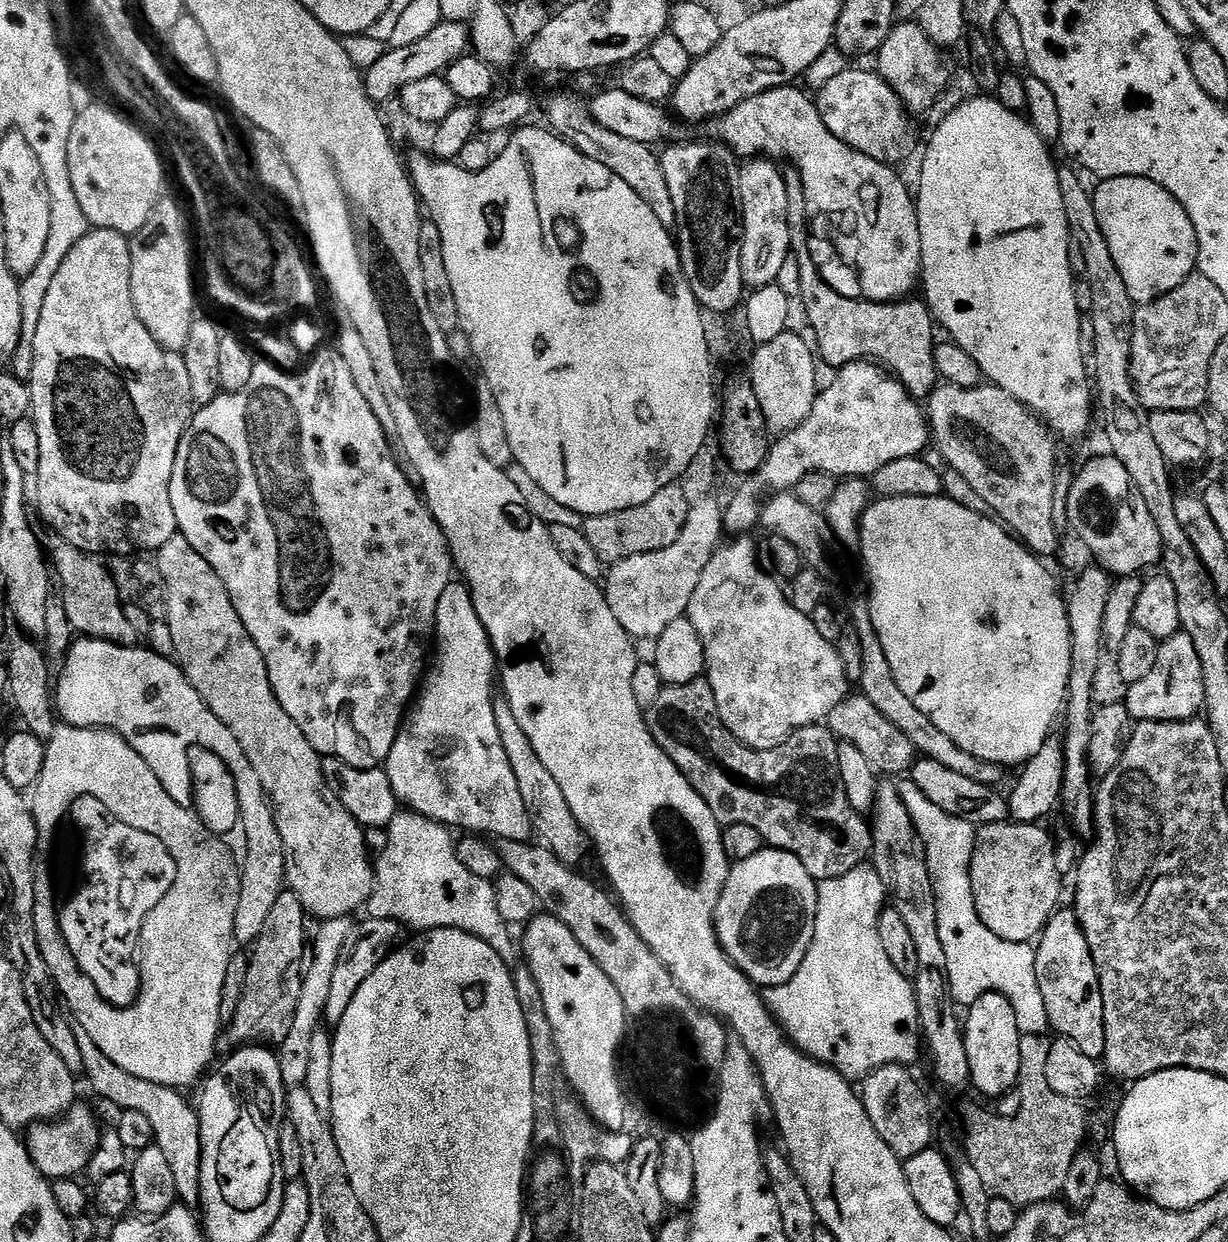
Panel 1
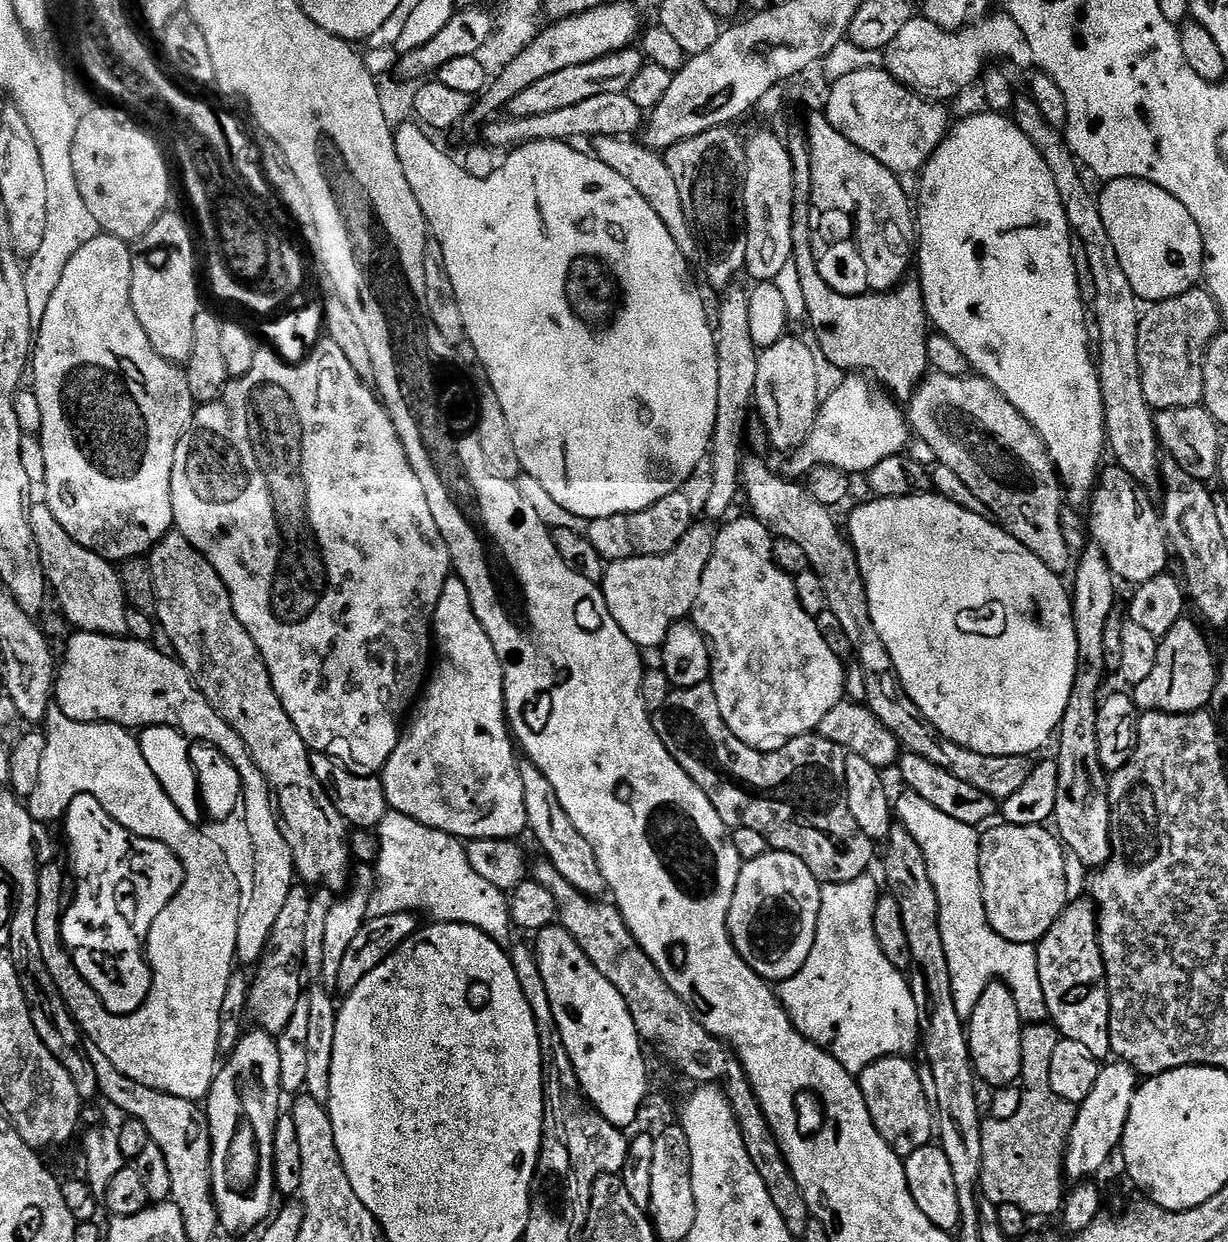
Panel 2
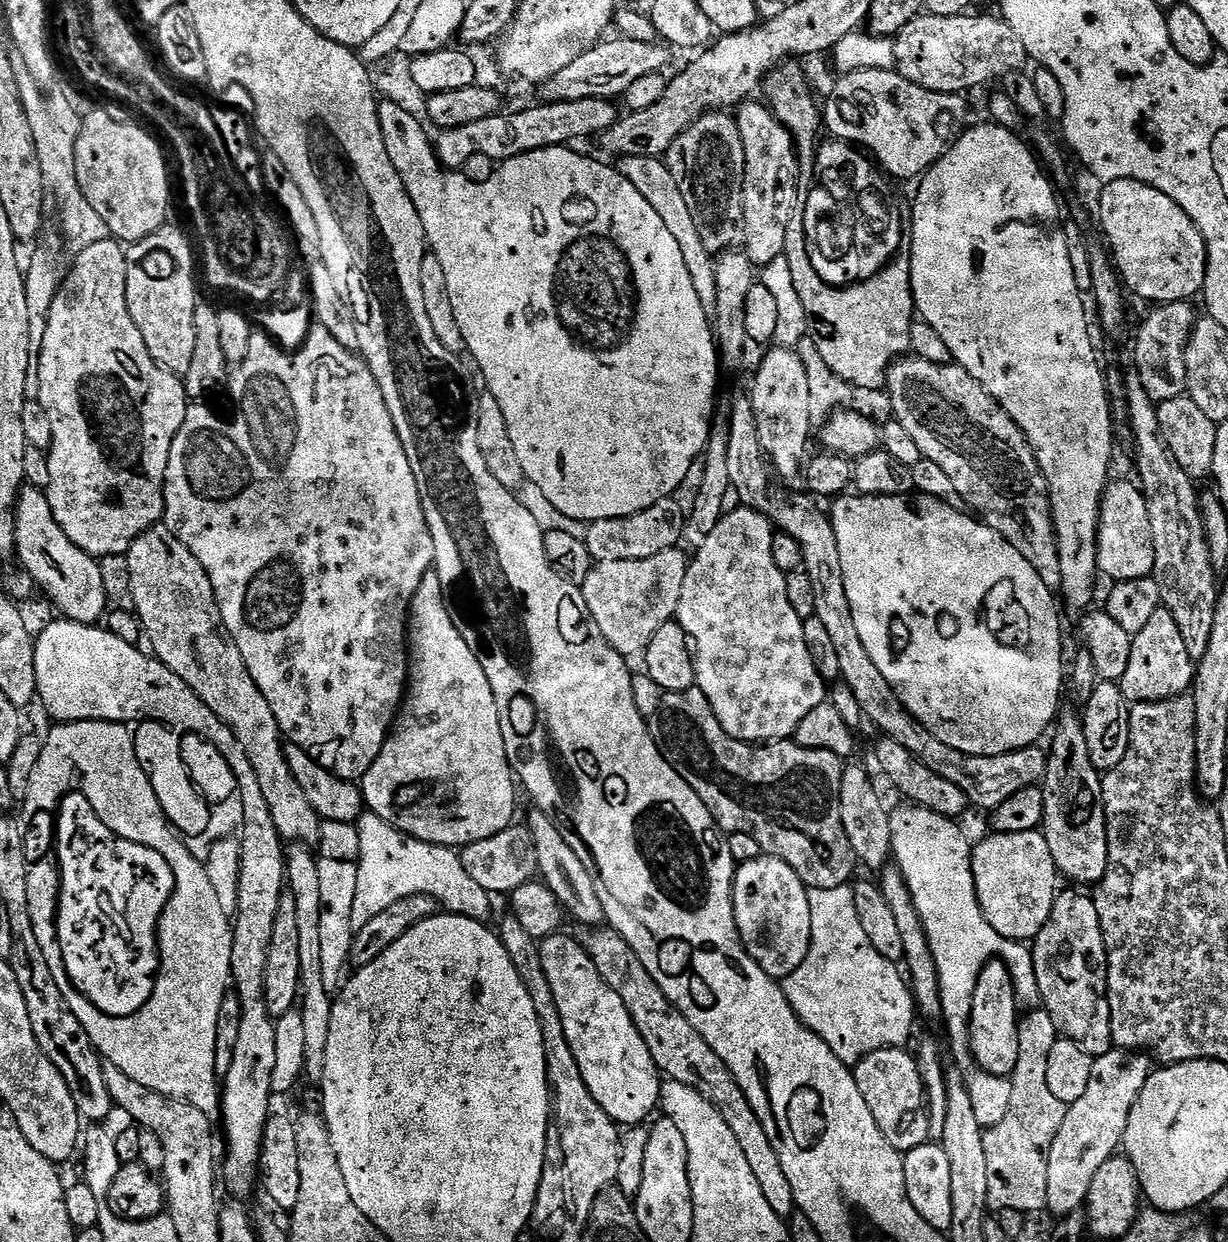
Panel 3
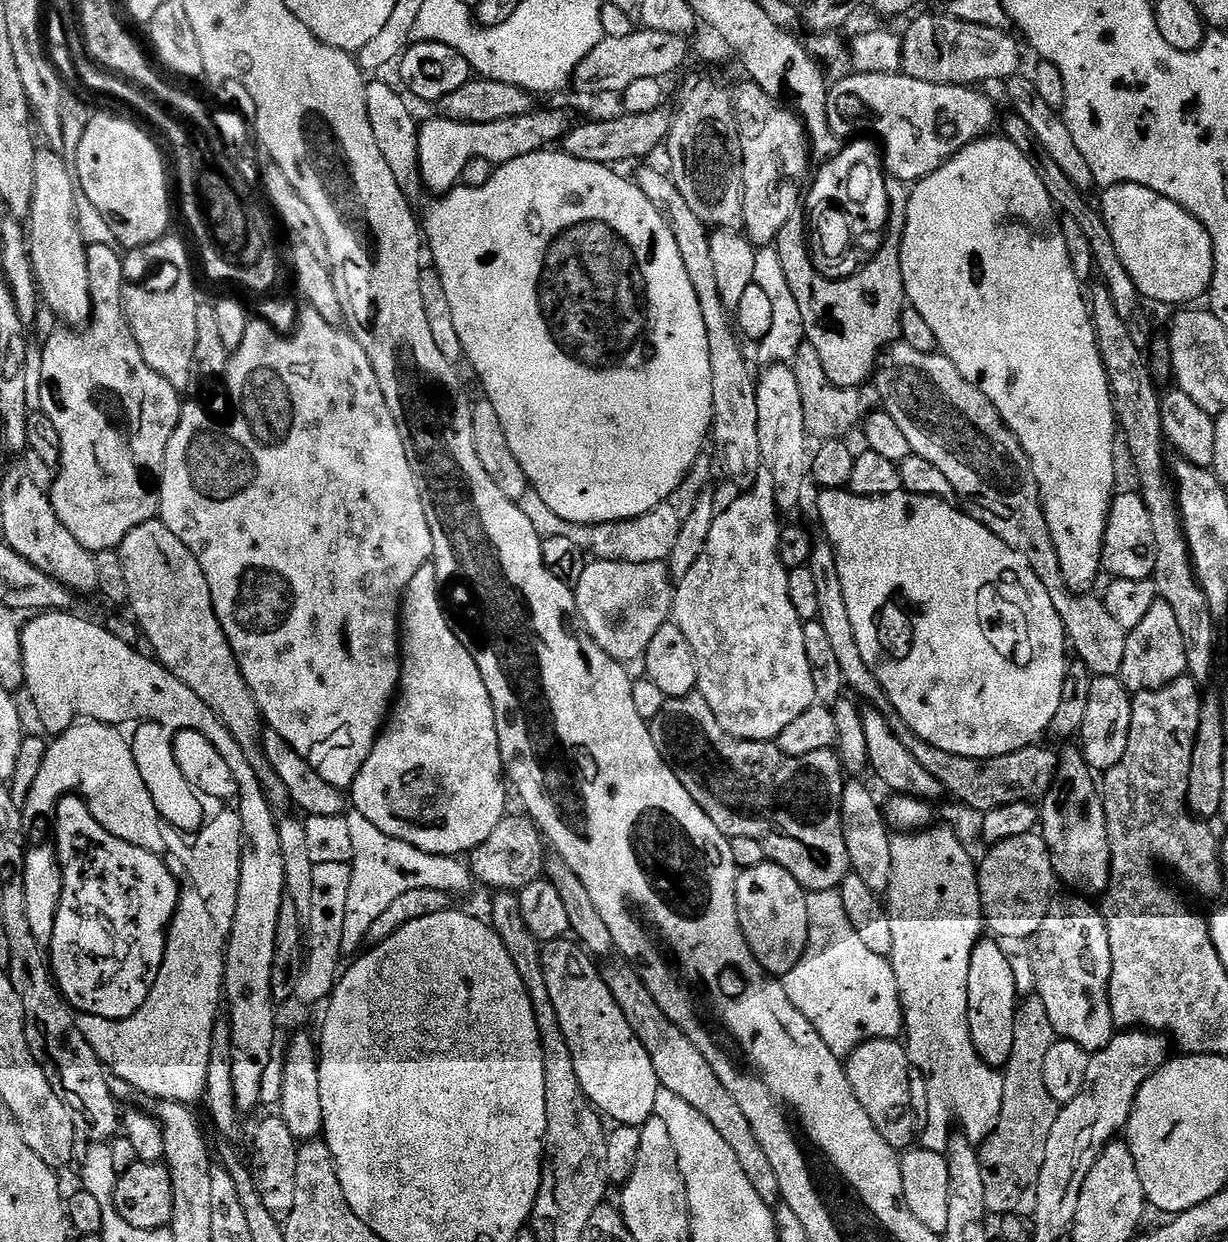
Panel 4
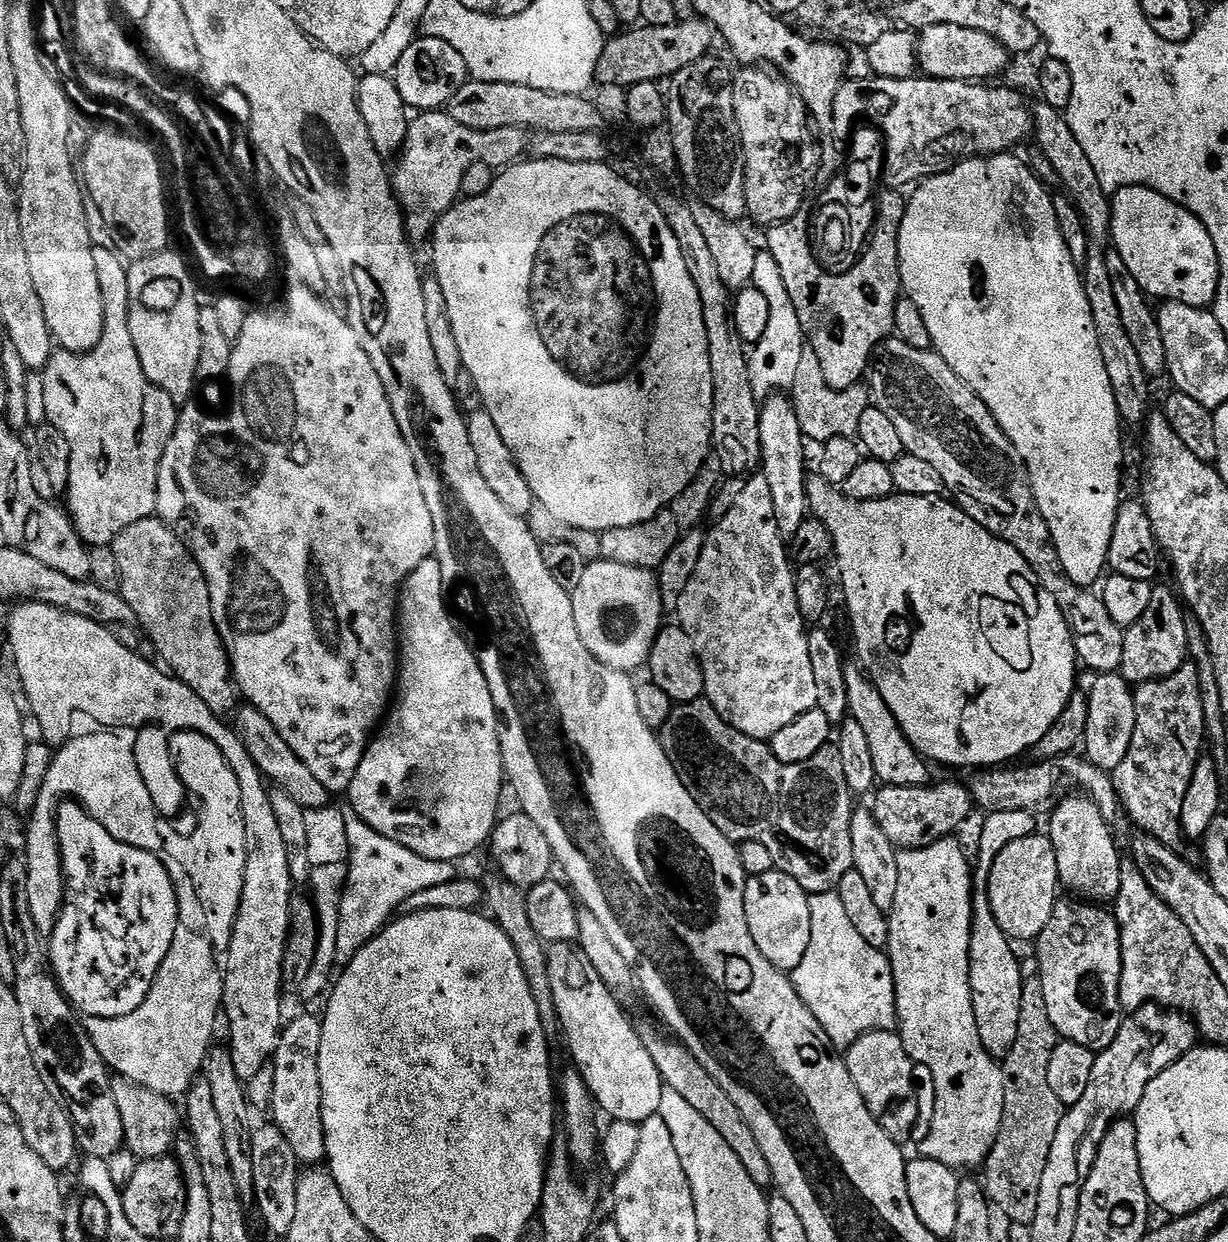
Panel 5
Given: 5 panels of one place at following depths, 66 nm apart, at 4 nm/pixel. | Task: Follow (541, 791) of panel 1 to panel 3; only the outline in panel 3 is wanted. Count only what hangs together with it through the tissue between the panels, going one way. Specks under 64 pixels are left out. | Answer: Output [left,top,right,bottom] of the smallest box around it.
[526,810,605,929]

